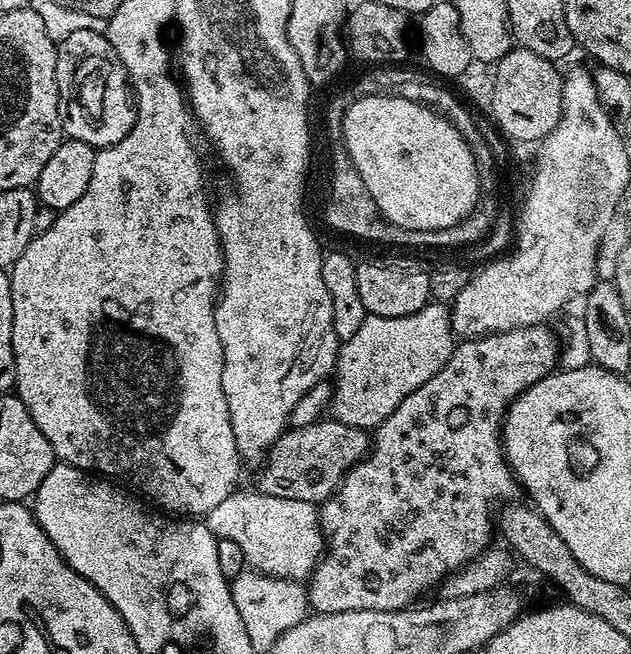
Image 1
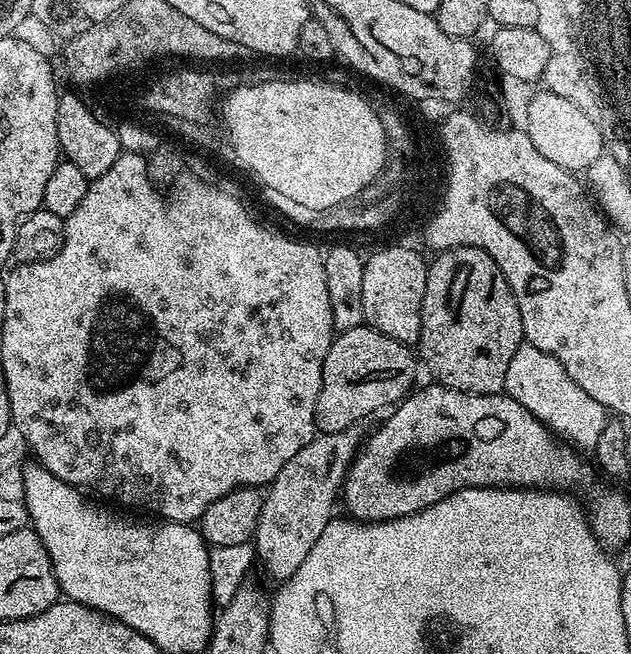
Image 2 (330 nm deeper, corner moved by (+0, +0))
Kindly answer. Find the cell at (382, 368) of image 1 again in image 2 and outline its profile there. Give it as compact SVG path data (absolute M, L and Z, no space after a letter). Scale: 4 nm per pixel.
M527 342L515 351L510 360L505 393L521 402L522 406L547 424L559 437L569 440L571 445L582 450L595 449L608 421L607 409L591 398L582 386L578 386L553 355Z

